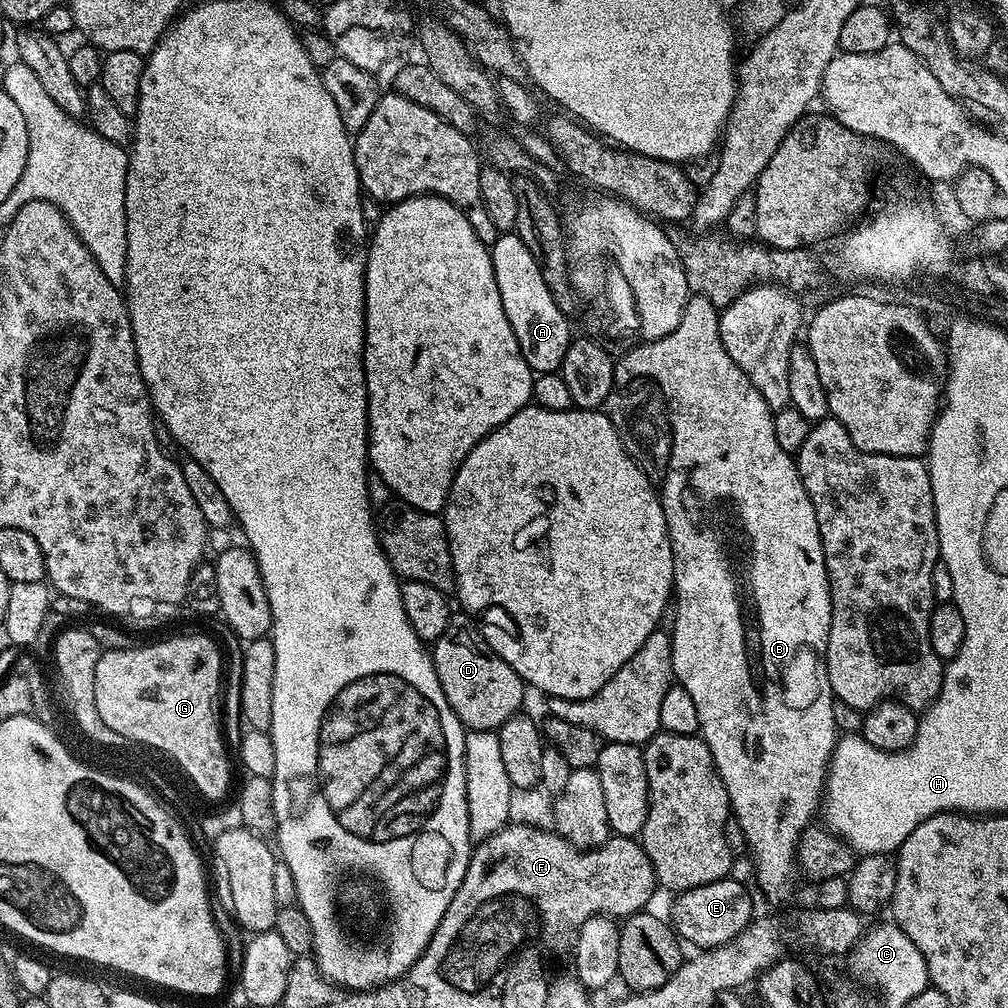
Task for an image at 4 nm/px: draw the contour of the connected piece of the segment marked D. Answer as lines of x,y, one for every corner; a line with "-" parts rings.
453,615
446,630
431,645
432,665
438,674
442,694
465,729
473,732
499,730
511,716
521,711
526,685
524,679
482,638
473,617

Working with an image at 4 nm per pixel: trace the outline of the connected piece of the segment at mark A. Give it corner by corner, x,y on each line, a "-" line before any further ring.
515,231
501,234
490,245
490,251
494,278
498,282
498,294
502,294
502,310
506,310
506,318
510,318
514,338
518,338
518,346
526,362
536,374
559,372
560,363
574,339
574,333
568,329
569,317
558,310
550,294
550,286
546,286
542,279
542,270
538,262
534,262
534,254
530,254
526,242
522,242

